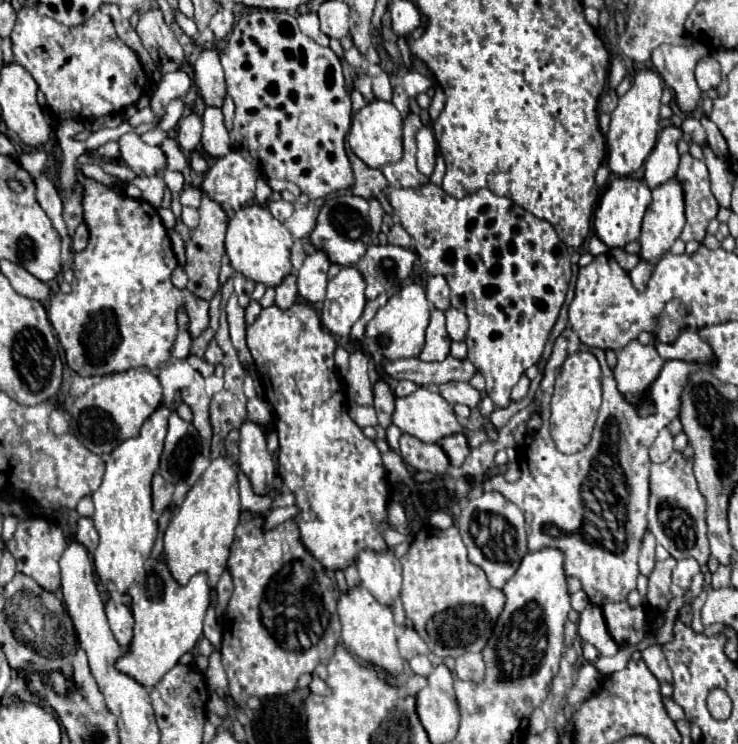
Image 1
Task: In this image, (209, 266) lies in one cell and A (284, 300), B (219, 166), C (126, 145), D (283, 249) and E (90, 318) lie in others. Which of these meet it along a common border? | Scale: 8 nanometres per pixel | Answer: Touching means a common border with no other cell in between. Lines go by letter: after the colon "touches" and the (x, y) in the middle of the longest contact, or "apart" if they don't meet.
A: apart
B: touches (218, 204)
C: apart
D: touches (227, 225)
E: touches (197, 296)

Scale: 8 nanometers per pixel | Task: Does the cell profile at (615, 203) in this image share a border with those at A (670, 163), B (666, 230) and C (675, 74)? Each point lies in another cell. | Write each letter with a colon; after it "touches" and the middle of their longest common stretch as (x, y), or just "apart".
A: touches (645, 183)
B: touches (643, 215)
C: apart

